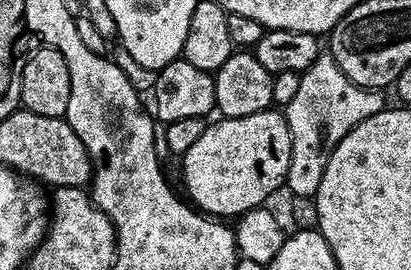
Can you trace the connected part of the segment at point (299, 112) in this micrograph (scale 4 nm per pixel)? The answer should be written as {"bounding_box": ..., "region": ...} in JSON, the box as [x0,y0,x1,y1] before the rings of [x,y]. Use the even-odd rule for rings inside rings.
{"bounding_box":[286,53,386,197],"region":[[[322,53],[300,76],[298,93],[294,93],[294,101],[286,105],[286,118],[290,129],[290,169],[286,180],[287,190],[292,190],[295,197],[314,197],[318,193],[318,185],[322,185],[322,173],[326,173],[326,165],[330,153],[362,121],[374,117],[379,111],[385,110],[386,103],[379,90],[371,87],[360,87],[334,61],[330,53]]]}

